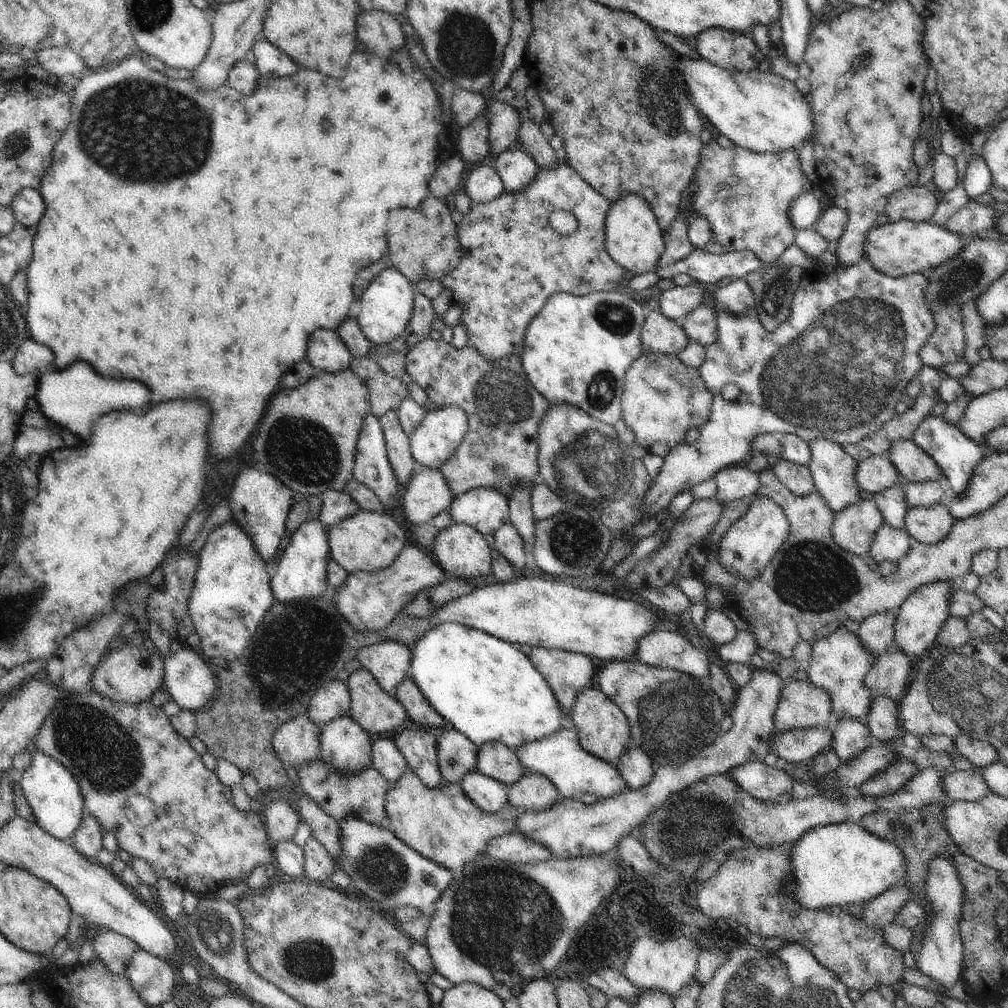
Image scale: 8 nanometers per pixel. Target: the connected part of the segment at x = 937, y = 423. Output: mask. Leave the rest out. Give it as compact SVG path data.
M928 415L916 429L913 441L941 468L950 482L950 490L954 492L953 498L962 498L962 495L969 489L975 468L984 459L983 445L968 438L960 428L948 424L943 416L933 417L932 415Z

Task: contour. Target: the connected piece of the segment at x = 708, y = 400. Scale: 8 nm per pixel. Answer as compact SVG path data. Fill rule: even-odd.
M644 353L626 371L621 419L634 431L635 441L642 448L664 458L676 445L685 442L689 430L700 430L708 422L712 403L712 393L706 388L699 368L686 366L678 355Z

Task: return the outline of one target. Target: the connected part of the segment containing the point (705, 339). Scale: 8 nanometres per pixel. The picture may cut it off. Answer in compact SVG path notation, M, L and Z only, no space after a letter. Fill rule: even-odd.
M702 304L681 321L687 337L707 347L717 341L717 312L712 306Z

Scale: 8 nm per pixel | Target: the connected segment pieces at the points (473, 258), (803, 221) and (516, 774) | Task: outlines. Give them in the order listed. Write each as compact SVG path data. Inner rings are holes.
M560 158L553 167L540 167L537 170L537 176L534 175L532 182L527 184L522 190L517 191L504 191L498 198L491 200L490 202L476 202L472 201L468 213L463 214L463 218L460 223L457 224L457 235L461 244L461 261L458 266L450 271L442 278L441 283L443 288L448 288L453 296L455 303L460 303L463 312L461 319L459 320L466 326L468 345L473 346L488 362L497 361L510 355L521 356L524 350L524 339L529 324L534 320L534 317L538 314L539 310L546 304L549 296L554 293L570 293L573 295L587 295L588 293L598 291L611 291L614 289L624 289L622 281L624 280L624 267L620 266L606 250L605 245L605 222L608 209L611 202L602 196L597 190L594 190L577 172L574 167L566 160L566 158ZM553 210L568 210L574 214L578 221L578 230L570 235L560 235L550 227L548 223L548 217L552 214Z
M806 191L799 194L788 207L788 220L795 228L796 233L802 228L813 229L816 222L824 213L820 200L814 195L814 191Z
M485 742L479 748L477 769L508 787L518 782L519 778L523 778L522 768L520 759L503 742Z

